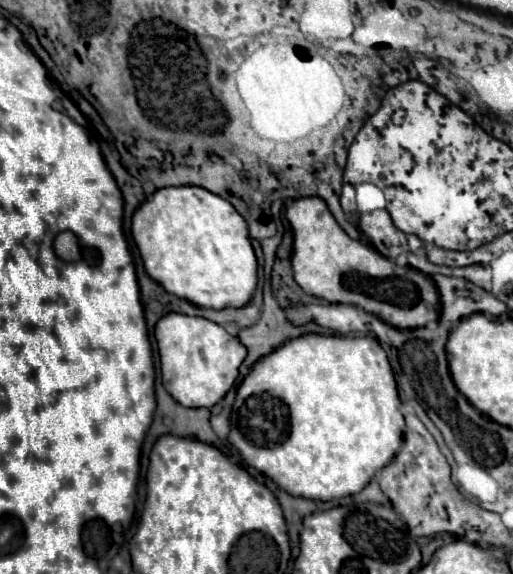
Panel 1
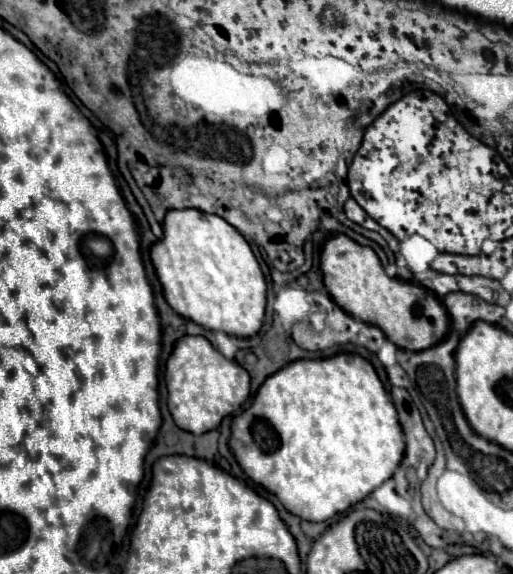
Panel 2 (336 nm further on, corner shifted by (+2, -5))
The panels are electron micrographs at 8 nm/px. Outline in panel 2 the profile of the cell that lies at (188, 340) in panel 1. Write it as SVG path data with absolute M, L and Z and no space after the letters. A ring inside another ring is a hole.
M182 336L180 340L174 342L174 350L166 362L166 388L168 388L168 410L176 426L192 434L204 434L216 428L224 416L238 410L242 402L250 396L250 376L238 362L224 358L204 336Z

